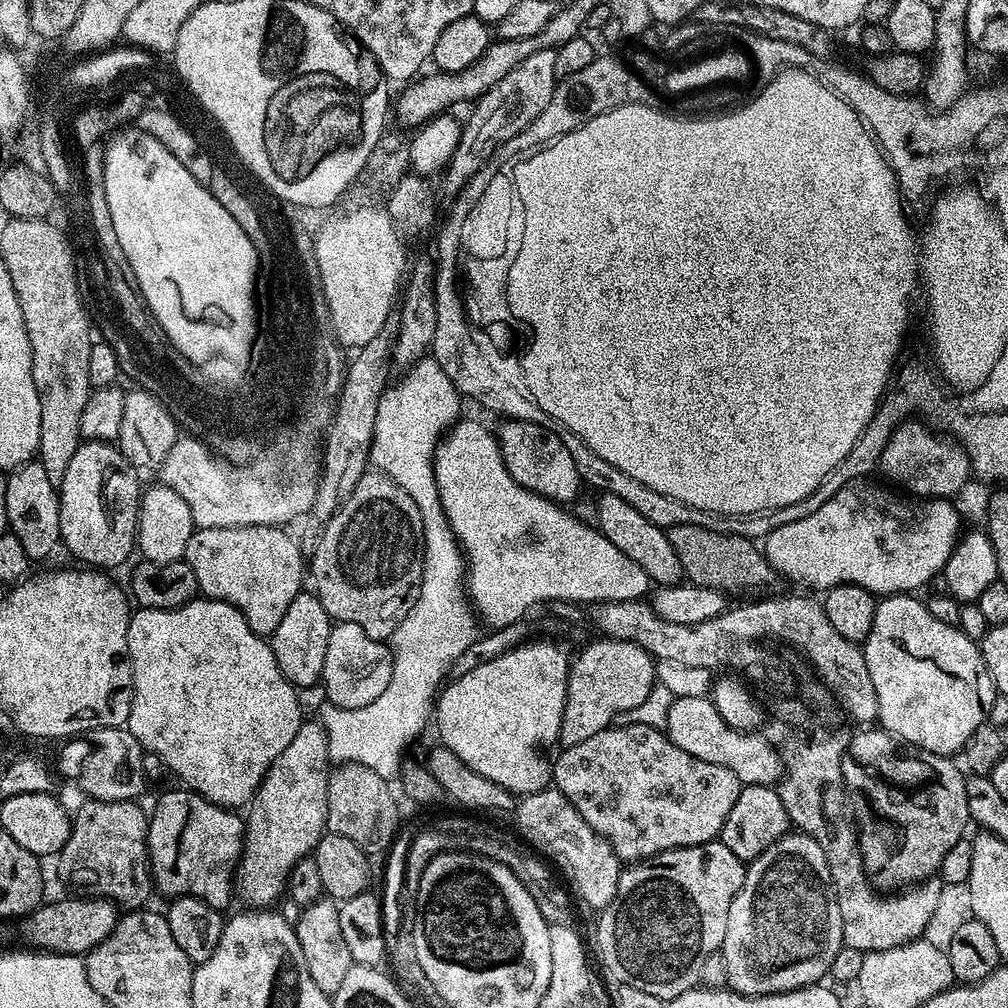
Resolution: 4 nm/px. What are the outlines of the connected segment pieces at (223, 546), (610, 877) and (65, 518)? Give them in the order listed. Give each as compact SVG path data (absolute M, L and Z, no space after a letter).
M246 526L245 528L196 528L193 531L190 542L184 551L184 560L190 566L190 570L194 570L194 578L198 578L198 586L200 592L207 599L221 600L230 606L234 606L242 614L242 618L246 618L246 622L250 626L250 630L254 630L258 635L265 638L271 637L274 630L278 630L278 622L282 622L286 609L290 607L290 602L294 602L294 598L299 594L306 584L306 556L300 553L300 548L287 536L283 527L267 528L266 526Z
M549 786L523 797L514 809L515 816L515 831L522 837L523 843L554 865L577 901L580 899L595 910L603 910L612 901L618 890L622 861L607 840L588 825L586 818L578 814L576 807L560 791Z
M85 440L78 446L78 450L74 450L74 458L70 458L70 466L66 466L66 474L62 478L62 482L58 486L60 493L60 544L70 555L73 561L79 562L84 566L91 566L96 570L112 570L108 568L116 568L119 564L124 564L128 560L128 555L134 552L137 547L136 543L136 522L140 519L140 497L142 495L142 483L138 477L137 469L134 468L130 461L120 452L119 447L115 443L107 440Z

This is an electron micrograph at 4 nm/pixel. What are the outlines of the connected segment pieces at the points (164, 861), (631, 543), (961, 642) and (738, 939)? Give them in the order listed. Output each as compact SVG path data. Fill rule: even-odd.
M180 790L184 792L168 792L156 804L156 809L151 809L148 817L148 861L152 867L152 882L157 893L160 892L167 898L175 898L178 896L193 896L202 902L206 902L206 906L217 910L224 910L224 907L231 902L232 896L234 900L234 877L236 874L236 867L240 864L240 858L244 854L244 830L246 827L246 820L239 811L223 808L214 802L210 802L206 797L199 796L196 792L191 790Z
M605 492L599 497L601 500L596 504L595 527L600 529L602 535L610 538L630 562L637 566L642 566L646 570L649 581L656 586L675 586L685 579L682 570L682 562L678 562L678 554L674 554L674 546L670 546L670 538L665 529L654 526L654 522L642 518L630 502L625 502L623 498L618 498L618 494Z
M912 594L883 597L877 603L870 634L862 642L866 670L870 670L874 694L878 694L878 724L903 743L952 758L963 753L970 734L987 721L990 706L998 695L996 684L988 673L979 643L966 638L959 628L938 622L927 603L916 598Z
M799 830L789 831L787 836L774 842L774 846L747 865L742 890L738 890L734 902L730 902L726 938L719 950L724 960L727 987L743 996L769 996L808 988L829 975L835 956L844 946L842 914L838 910L826 854L812 836L805 836Z

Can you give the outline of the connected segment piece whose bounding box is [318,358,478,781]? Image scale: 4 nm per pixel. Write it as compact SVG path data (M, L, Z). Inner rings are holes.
M433 358L419 359L403 374L405 376L393 388L392 385L385 387L377 406L382 410L400 410L400 420L398 420L400 436L373 436L370 464L375 471L389 476L398 487L406 490L406 494L414 498L420 511L424 531L424 573L420 583L420 596L416 599L414 610L406 614L406 618L390 638L392 660L390 659L386 690L382 690L382 694L374 698L370 706L361 708L325 706L318 713L318 722L324 727L324 733L328 735L329 761L337 765L361 764L374 770L374 774L378 774L386 781L399 777L402 761L405 759L403 758L404 748L410 747L423 734L424 727L427 724L429 727L433 719L434 701L445 683L444 675L447 677L451 673L452 663L478 635L477 629L472 629L474 616L470 611L470 601L466 595L466 561L460 551L460 543L456 541L456 536L450 530L448 519L442 510L432 465L432 460L436 457L436 448L441 440L444 439L448 429L461 419L461 393L453 379L450 376L448 378L449 373Z

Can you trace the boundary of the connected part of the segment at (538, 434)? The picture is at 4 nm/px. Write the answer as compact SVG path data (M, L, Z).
M512 420L501 426L498 439L506 470L510 472L514 482L534 494L557 502L572 500L579 494L582 481L578 466L574 466L574 458L568 456L555 431L547 432L542 425L531 424L528 420Z

